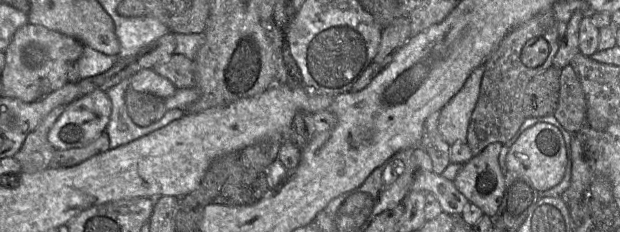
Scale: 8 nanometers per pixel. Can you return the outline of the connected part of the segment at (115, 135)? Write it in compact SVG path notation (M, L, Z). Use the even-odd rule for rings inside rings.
M124 79L106 91L111 101L111 114L105 132L109 136L112 149L158 130L185 114L180 109L172 109L168 110L160 120L148 126L136 125L130 118L125 105L125 93L129 84L129 79Z

